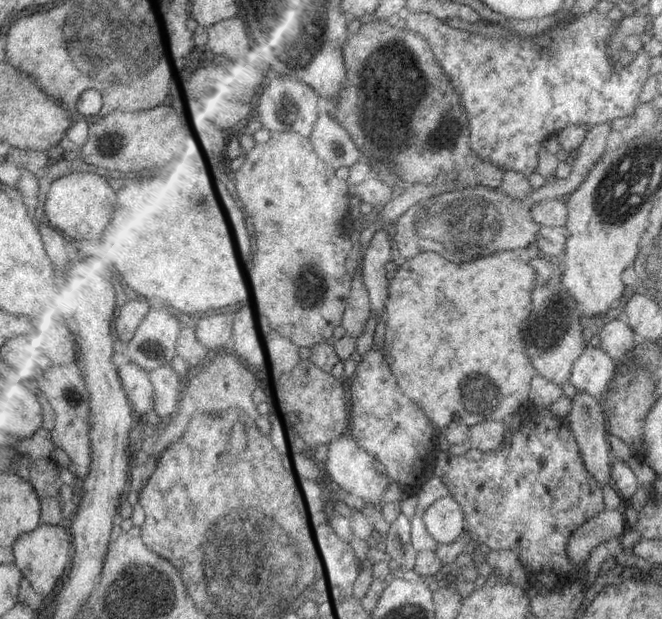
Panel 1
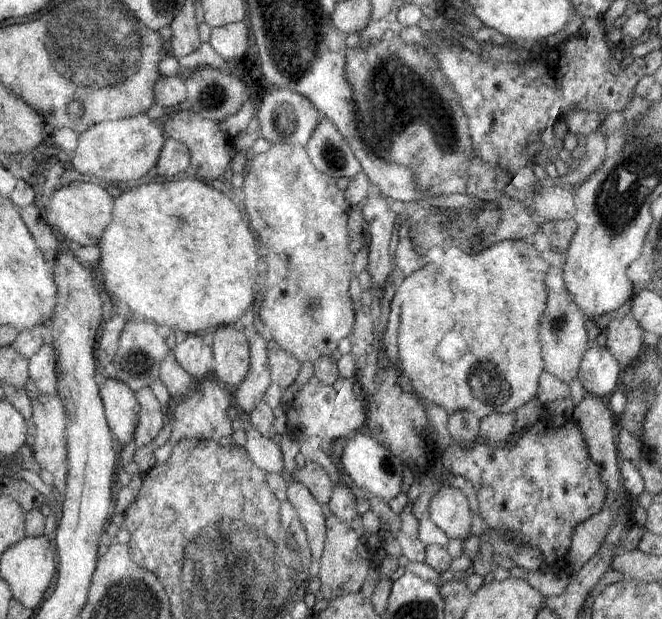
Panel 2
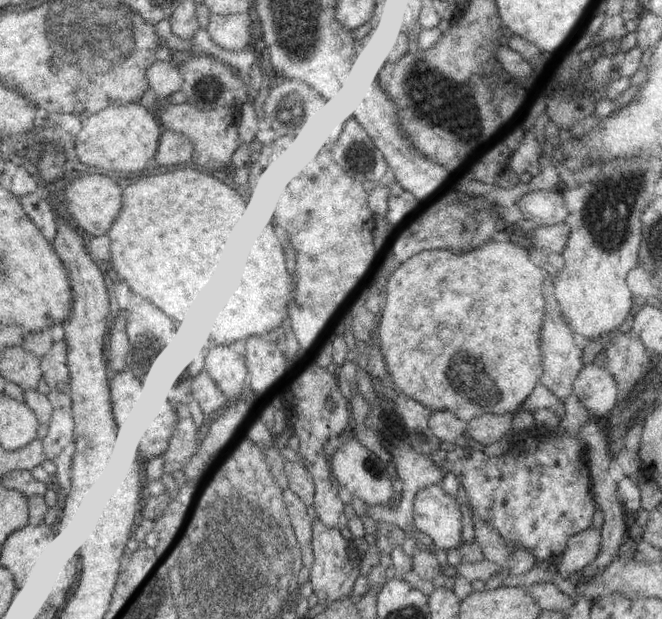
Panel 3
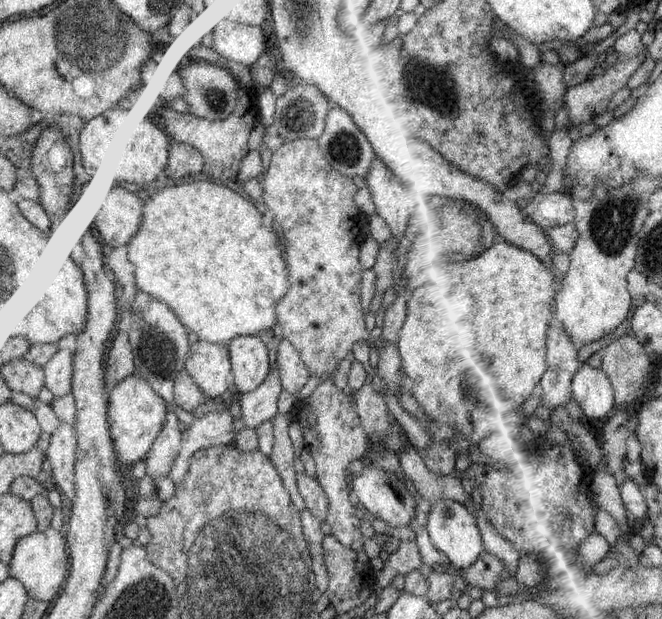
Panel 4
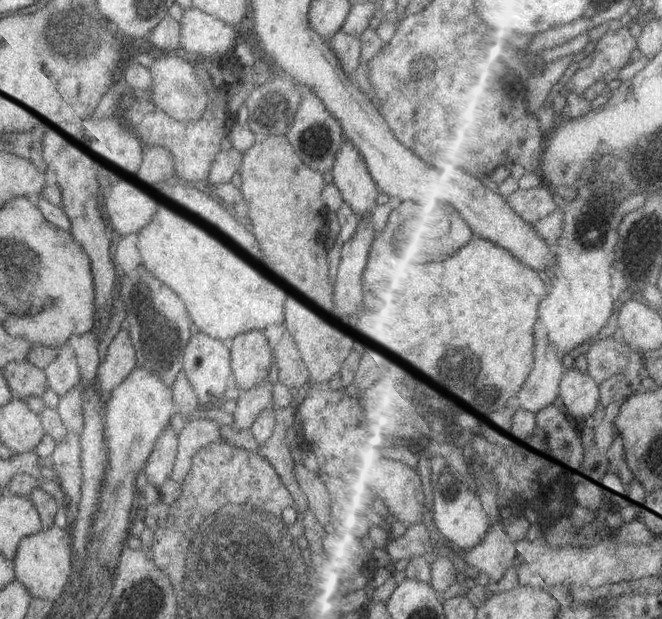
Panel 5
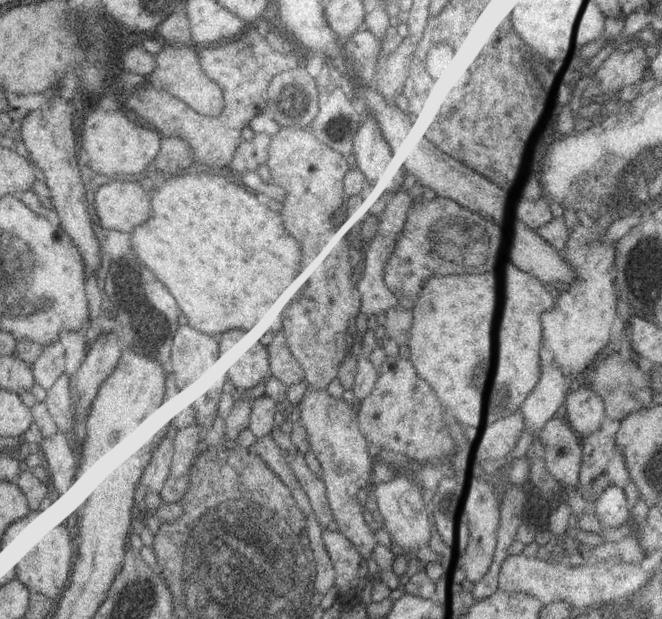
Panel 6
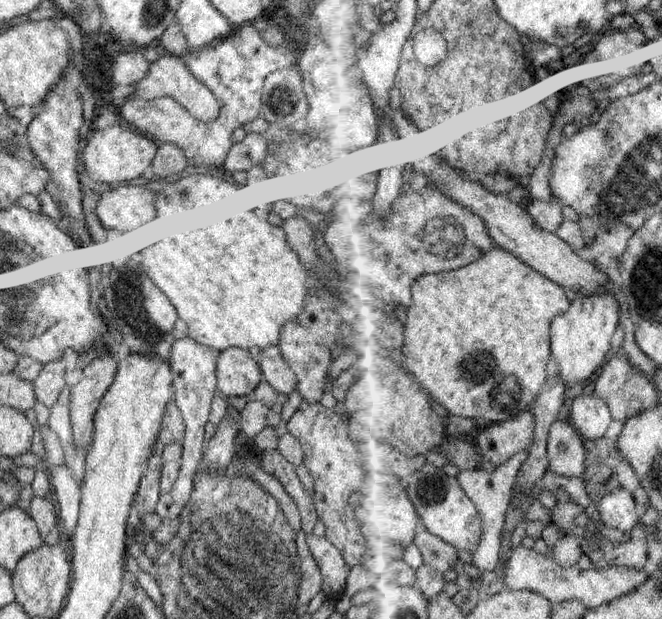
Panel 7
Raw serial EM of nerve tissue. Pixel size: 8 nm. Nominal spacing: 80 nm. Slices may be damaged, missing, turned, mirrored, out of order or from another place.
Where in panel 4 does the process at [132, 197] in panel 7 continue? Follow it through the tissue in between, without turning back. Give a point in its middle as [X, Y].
[118, 215]

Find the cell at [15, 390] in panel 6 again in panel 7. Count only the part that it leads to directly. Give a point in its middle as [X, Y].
[11, 391]

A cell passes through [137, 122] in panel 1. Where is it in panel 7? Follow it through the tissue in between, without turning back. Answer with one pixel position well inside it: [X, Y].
[112, 155]

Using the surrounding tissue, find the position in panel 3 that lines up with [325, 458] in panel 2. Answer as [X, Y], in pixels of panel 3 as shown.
[311, 460]

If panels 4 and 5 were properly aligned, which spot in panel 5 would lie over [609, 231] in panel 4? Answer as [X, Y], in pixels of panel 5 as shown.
[592, 225]

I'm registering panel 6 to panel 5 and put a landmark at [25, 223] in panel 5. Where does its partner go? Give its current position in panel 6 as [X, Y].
[10, 216]

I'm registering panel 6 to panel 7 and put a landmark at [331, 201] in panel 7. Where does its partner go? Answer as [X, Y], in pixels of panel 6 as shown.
[332, 184]

